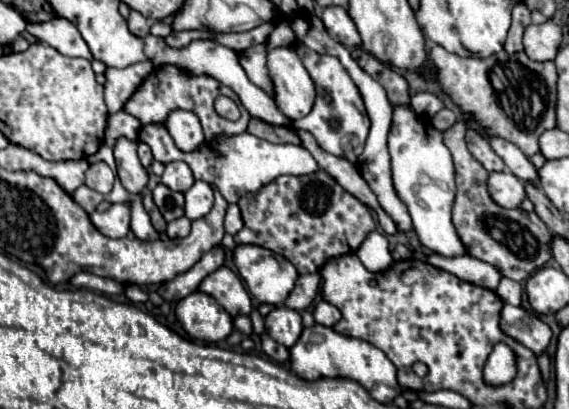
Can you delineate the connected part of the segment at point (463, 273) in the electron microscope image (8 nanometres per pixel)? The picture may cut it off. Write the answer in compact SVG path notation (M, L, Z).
M431 253L427 257L427 263L431 263L433 267L443 269L447 273L453 273L459 279L469 281L473 285L487 287L491 291L495 291L499 281L503 279L503 275L493 265L489 265L485 261L479 261L479 259L471 257L469 253L465 253L461 257L443 257L439 253Z

